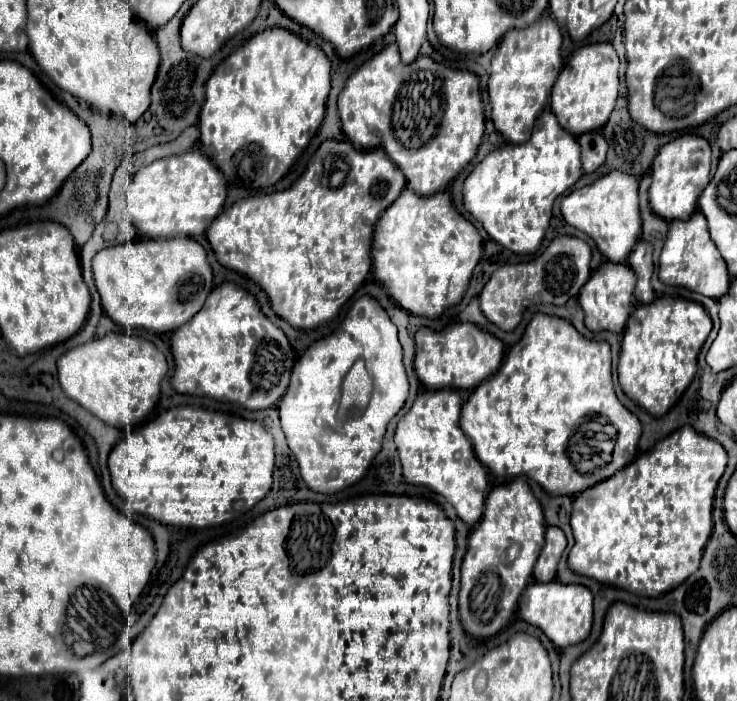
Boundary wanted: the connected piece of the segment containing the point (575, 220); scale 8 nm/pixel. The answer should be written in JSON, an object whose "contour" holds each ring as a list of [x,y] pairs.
{"contour":[[[608,172],[592,184],[572,190],[562,198],[562,216],[566,222],[586,232],[598,246],[598,250],[612,262],[626,262],[636,240],[642,232],[640,208],[638,208],[638,180],[624,172]]]}

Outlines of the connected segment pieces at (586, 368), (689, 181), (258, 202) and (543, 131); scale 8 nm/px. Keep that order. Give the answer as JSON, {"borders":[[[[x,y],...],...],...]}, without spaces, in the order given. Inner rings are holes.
{"borders":[[[[542,312],[532,316],[524,336],[520,338],[518,344],[514,344],[508,350],[500,370],[488,380],[484,380],[484,384],[478,384],[472,390],[470,398],[462,406],[460,426],[464,428],[464,434],[472,440],[472,448],[478,460],[484,466],[488,466],[488,470],[494,476],[526,474],[532,480],[536,480],[546,492],[568,496],[576,496],[584,488],[590,488],[590,484],[606,480],[616,470],[630,464],[636,458],[636,444],[642,434],[640,420],[630,410],[626,410],[614,394],[610,344],[588,340],[566,318]],[[596,414],[606,416],[614,428],[620,422],[620,428],[616,428],[618,436],[614,450],[610,454],[610,460],[604,464],[594,464],[592,462],[594,454],[590,450],[584,448],[578,450],[570,446],[570,438],[574,436],[576,428]]],[[[684,134],[660,148],[652,162],[652,186],[650,204],[664,220],[688,220],[696,210],[700,188],[710,180],[710,144],[698,134]]],[[[324,140],[320,144],[320,148],[312,154],[304,174],[286,190],[278,192],[278,194],[258,194],[258,196],[248,196],[248,198],[242,198],[242,200],[236,200],[228,210],[222,210],[220,216],[216,216],[216,220],[210,224],[208,232],[206,232],[206,238],[208,242],[212,244],[214,248],[214,254],[216,254],[216,260],[226,266],[226,268],[232,268],[248,278],[252,278],[256,284],[262,284],[262,288],[266,290],[268,298],[270,298],[270,304],[274,308],[274,312],[280,316],[280,318],[286,318],[290,322],[290,326],[294,328],[304,328],[304,330],[310,330],[310,328],[316,328],[328,320],[332,320],[340,306],[358,290],[358,286],[362,284],[362,280],[368,276],[370,268],[372,268],[372,258],[370,258],[370,246],[372,246],[372,236],[374,236],[374,224],[380,216],[382,210],[386,210],[398,196],[400,192],[404,190],[406,186],[406,178],[404,174],[396,168],[396,164],[386,156],[384,148],[374,148],[374,150],[354,150],[354,146],[348,142],[348,140]],[[378,184],[384,184],[384,192],[382,194],[376,194],[372,188],[376,188]]],[[[544,110],[526,144],[506,144],[486,154],[468,174],[466,210],[482,222],[490,238],[516,254],[534,254],[552,218],[554,200],[582,176],[582,150],[578,140],[560,128],[556,116]]]]}

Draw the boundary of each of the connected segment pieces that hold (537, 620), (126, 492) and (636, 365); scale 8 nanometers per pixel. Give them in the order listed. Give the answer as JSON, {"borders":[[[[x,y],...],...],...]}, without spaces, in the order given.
{"borders":[[[[558,580],[552,582],[530,582],[520,596],[518,602],[520,616],[538,626],[558,648],[566,648],[570,644],[582,642],[592,630],[592,592],[582,584],[562,584]]],[[[176,406],[170,408],[158,416],[154,416],[154,420],[144,422],[138,430],[126,433],[126,435],[114,446],[114,452],[110,452],[108,458],[108,468],[110,468],[110,476],[112,486],[116,493],[126,502],[128,506],[138,512],[138,514],[146,514],[162,524],[172,524],[172,526],[186,526],[186,528],[206,528],[206,526],[216,526],[222,524],[226,520],[232,518],[232,502],[234,500],[244,500],[246,508],[252,508],[256,502],[260,502],[266,494],[268,488],[272,486],[272,472],[274,472],[274,438],[272,434],[256,420],[246,420],[246,418],[238,418],[226,412],[216,412],[216,410],[204,410],[204,408],[194,408],[194,406]]],[[[662,296],[650,304],[636,304],[624,330],[618,362],[618,382],[624,394],[656,418],[666,414],[692,382],[700,346],[710,330],[712,320],[698,302]]]]}

